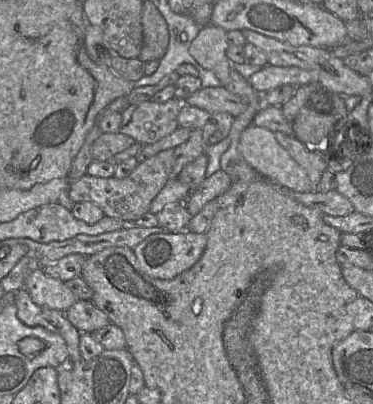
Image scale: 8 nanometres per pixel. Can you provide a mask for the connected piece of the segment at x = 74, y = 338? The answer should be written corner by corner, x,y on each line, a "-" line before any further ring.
42,308
39,326
59,334
65,340
69,353
69,363
83,359
79,347
82,333
66,318
65,313
54,309

